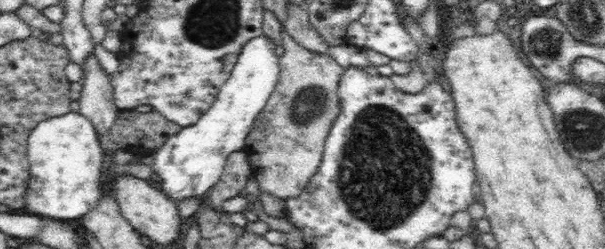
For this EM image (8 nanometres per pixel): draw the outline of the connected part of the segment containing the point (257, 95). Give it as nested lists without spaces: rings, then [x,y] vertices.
[[[265,34],[248,40],[241,48],[231,77],[223,84],[209,110],[193,126],[182,128],[157,150],[152,170],[161,178],[163,194],[177,204],[189,197],[199,197],[212,189],[222,175],[227,158],[243,153],[257,114],[267,104],[280,78],[276,45]]]

